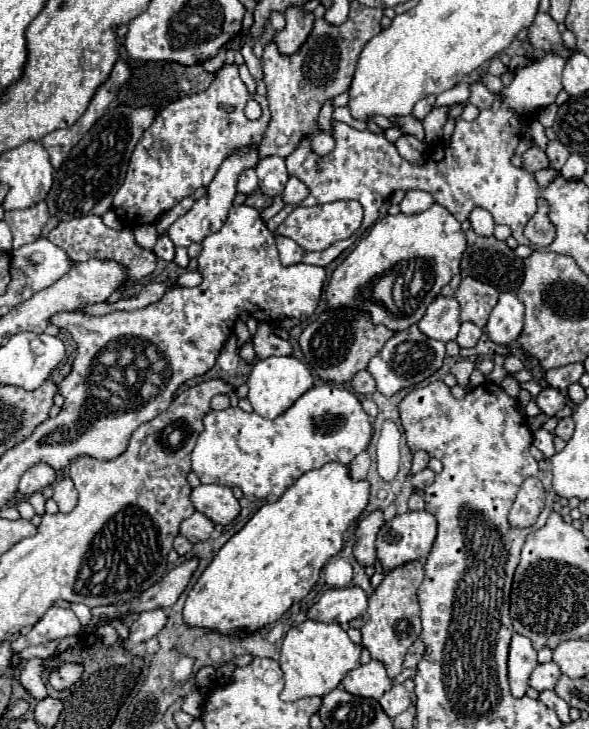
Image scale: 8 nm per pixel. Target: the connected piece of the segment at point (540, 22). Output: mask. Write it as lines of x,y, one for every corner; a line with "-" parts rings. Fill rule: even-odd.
538,12
532,26
528,28
528,38
532,42
534,48
538,50
552,50
552,52
558,52
562,54
564,58
568,58
572,52
566,50
562,46
562,36
558,34
558,28
556,28
556,22
550,18
548,12

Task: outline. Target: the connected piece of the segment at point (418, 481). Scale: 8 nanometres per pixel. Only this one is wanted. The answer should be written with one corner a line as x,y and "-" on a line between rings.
426,468
426,470
422,470
422,472
418,472
418,474
412,476
412,484
414,484
416,490
424,490
432,482
434,482
434,472
430,468

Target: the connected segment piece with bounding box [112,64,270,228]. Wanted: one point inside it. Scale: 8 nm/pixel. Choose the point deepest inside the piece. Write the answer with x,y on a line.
183,149

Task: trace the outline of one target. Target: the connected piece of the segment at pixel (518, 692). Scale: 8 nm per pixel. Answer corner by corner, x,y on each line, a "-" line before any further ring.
514,634
510,642
510,654
508,654
508,682
510,692
516,698
522,698
528,688
528,678
532,670
536,668
536,650
532,648
530,640
526,636

